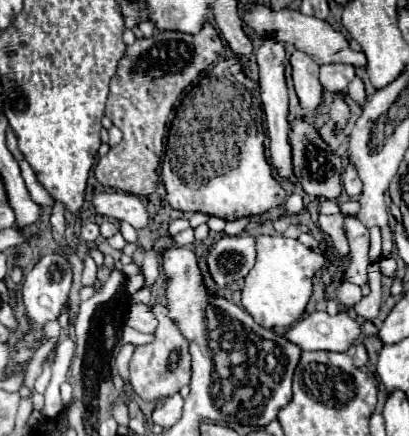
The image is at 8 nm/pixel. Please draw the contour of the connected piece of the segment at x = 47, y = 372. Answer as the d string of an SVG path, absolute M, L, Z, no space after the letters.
M48 357L43 363L43 370L39 378L34 383L34 390L38 393L43 394L51 377L51 366Z

